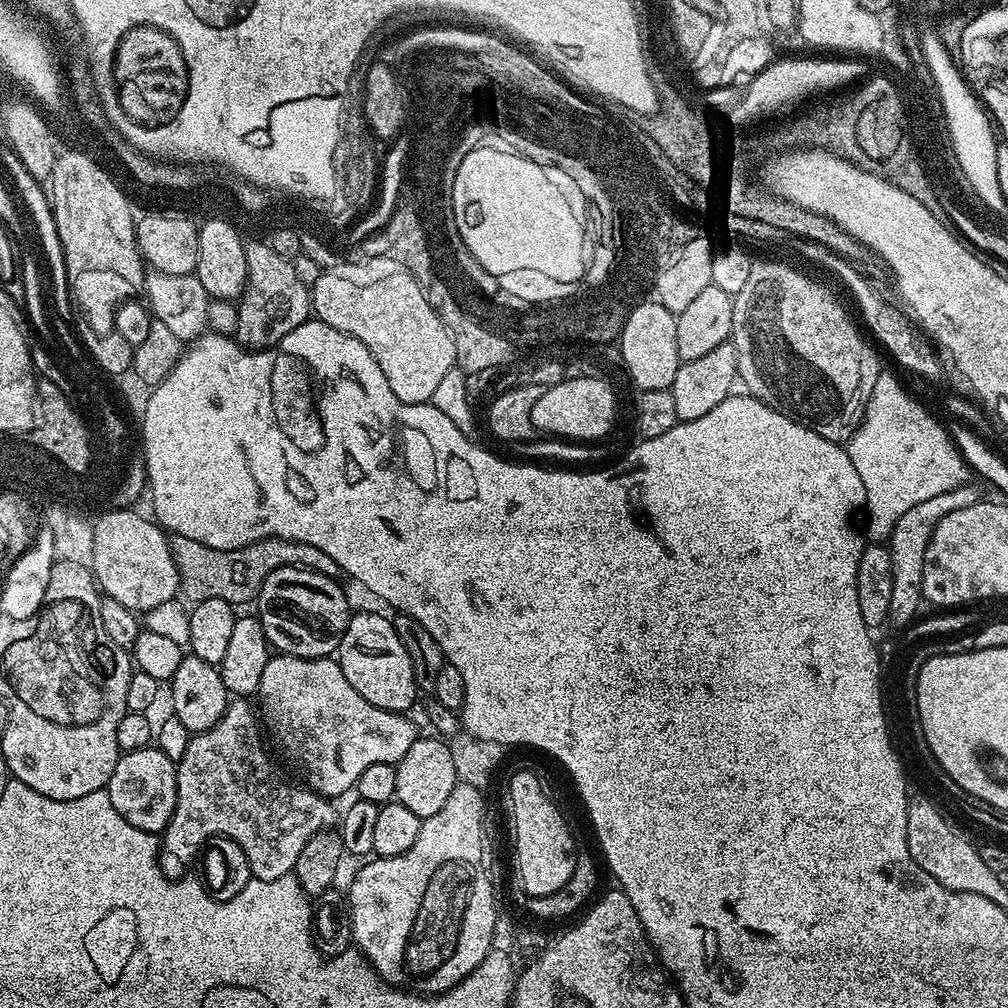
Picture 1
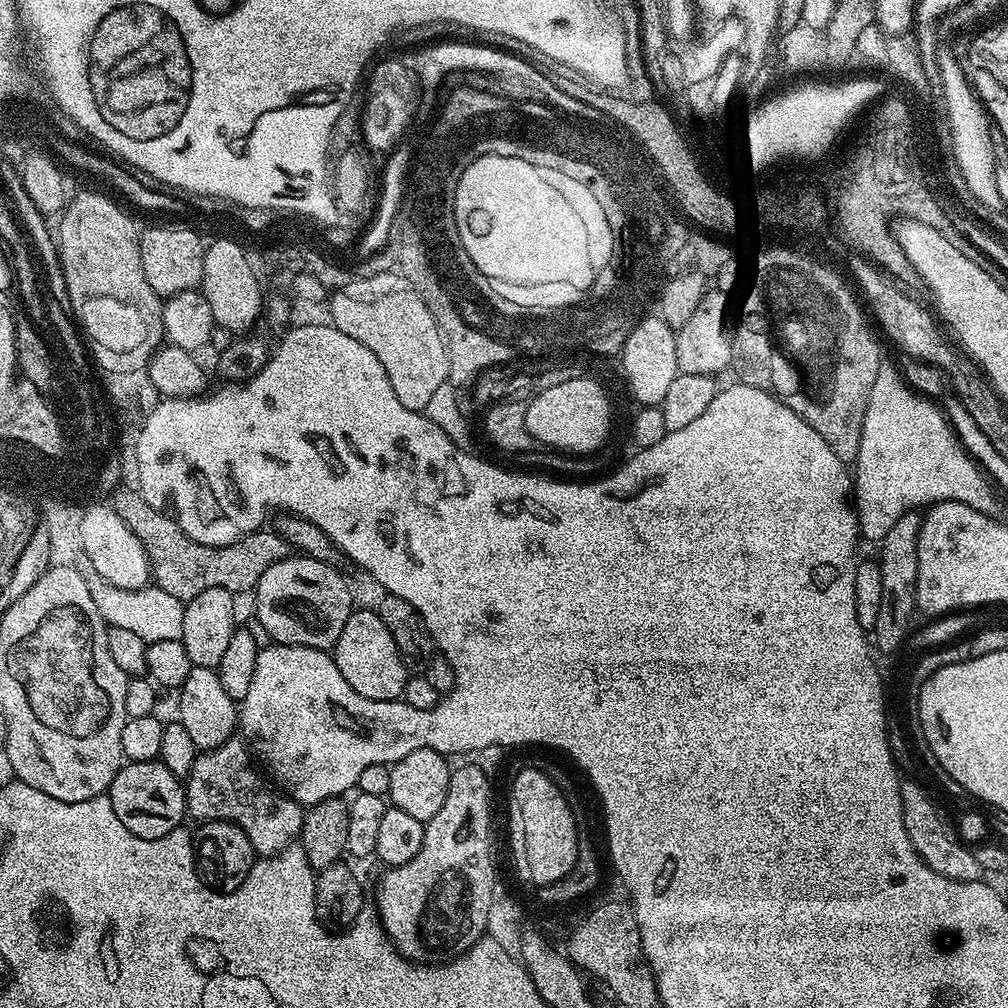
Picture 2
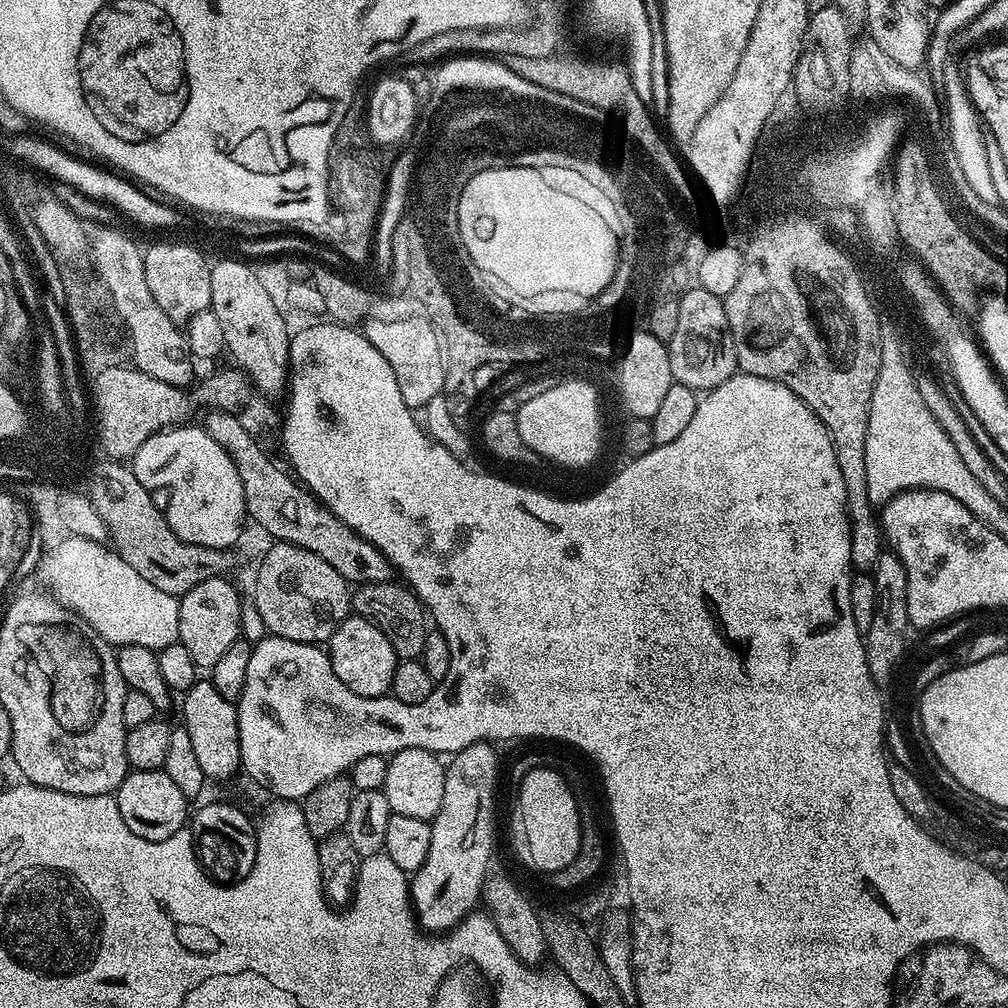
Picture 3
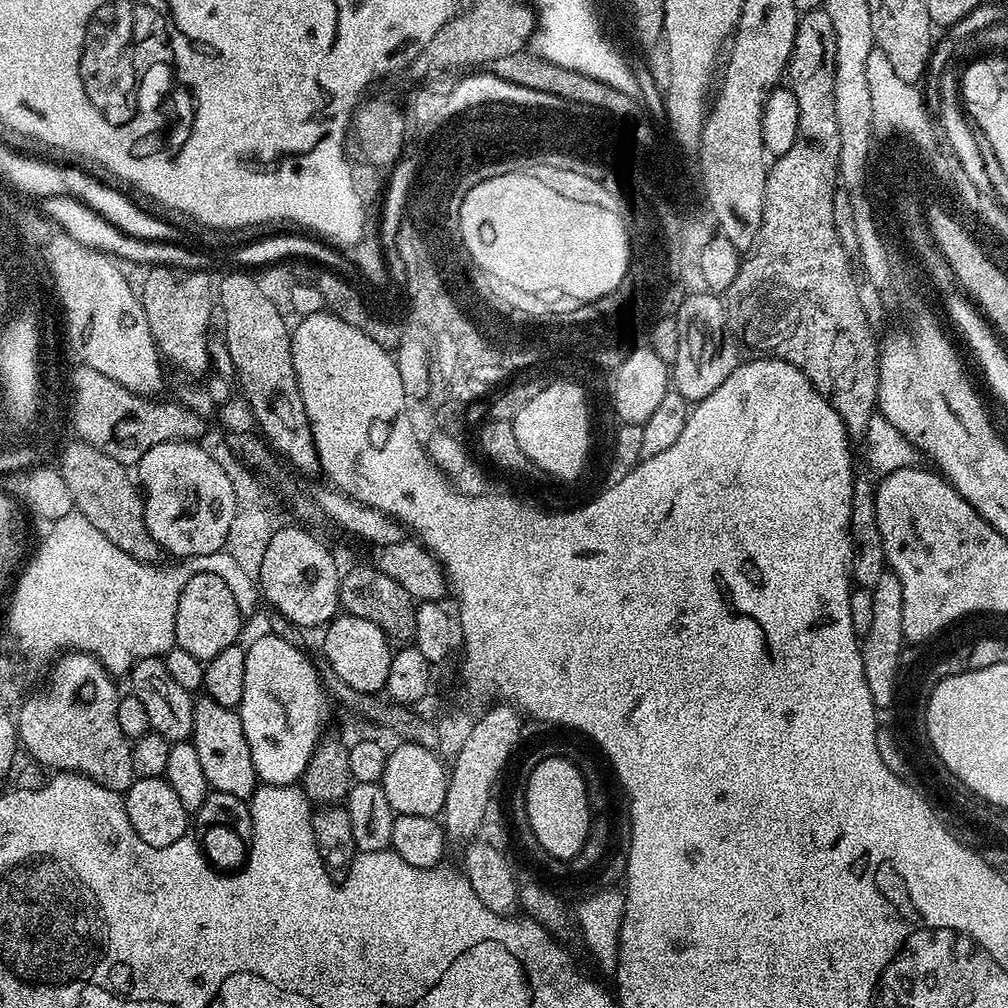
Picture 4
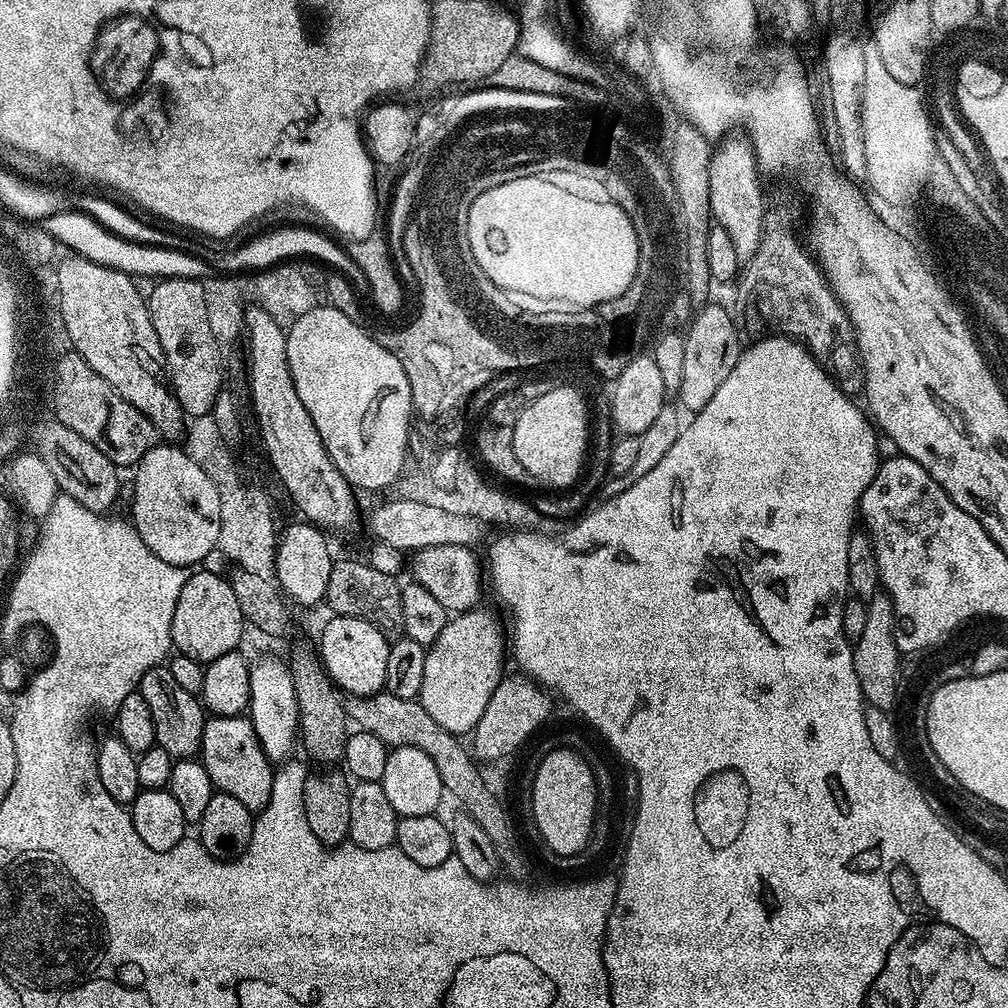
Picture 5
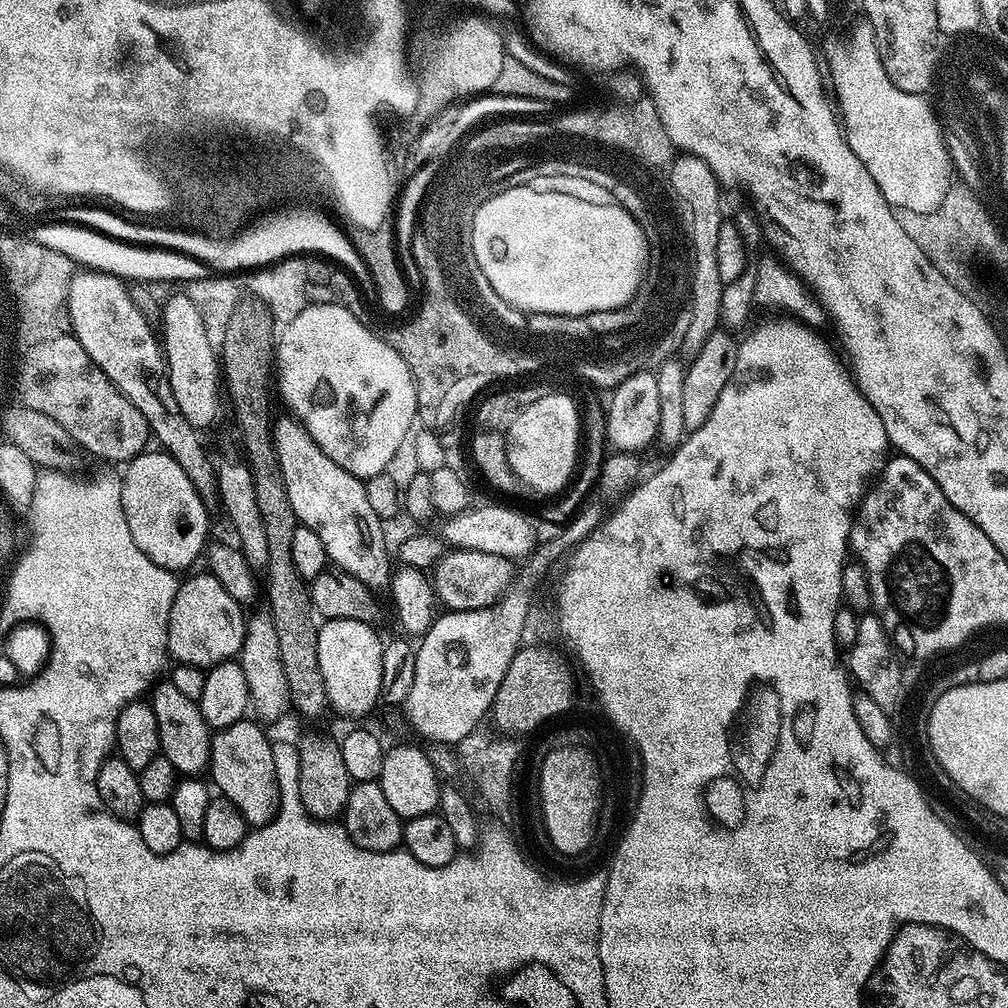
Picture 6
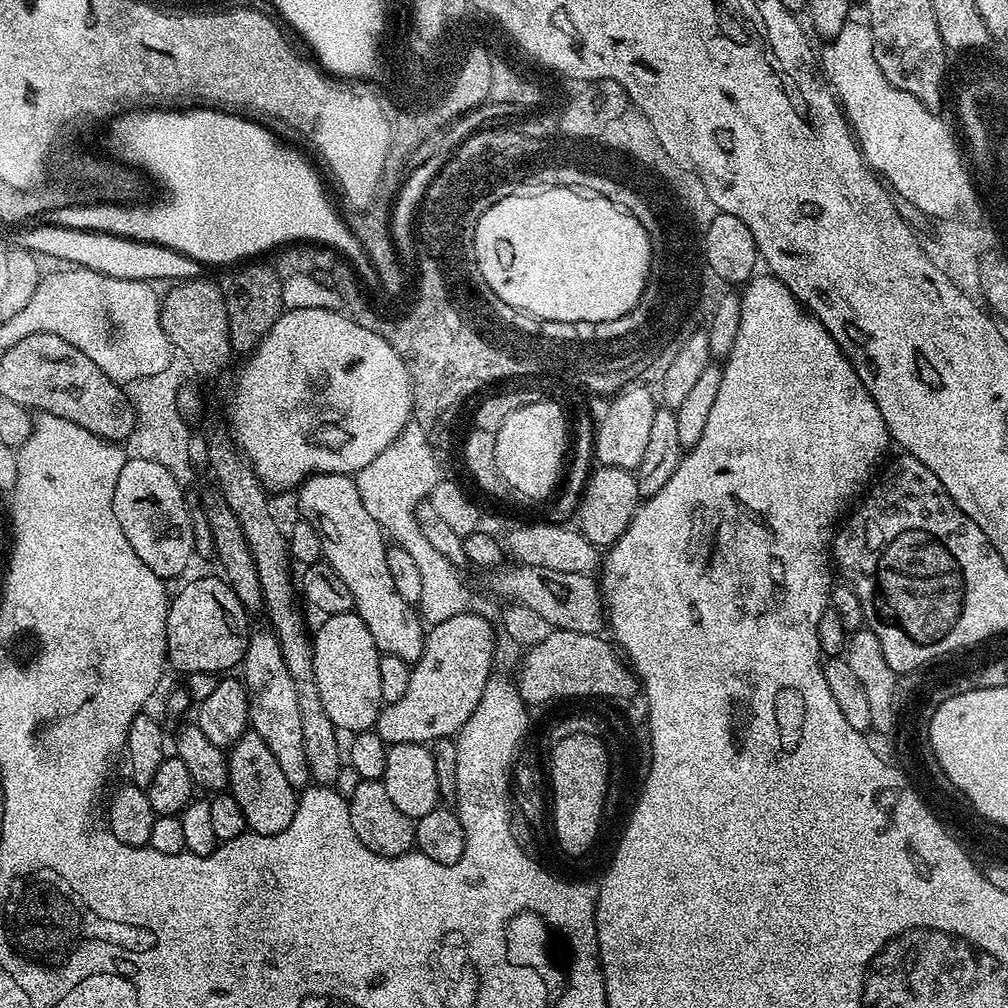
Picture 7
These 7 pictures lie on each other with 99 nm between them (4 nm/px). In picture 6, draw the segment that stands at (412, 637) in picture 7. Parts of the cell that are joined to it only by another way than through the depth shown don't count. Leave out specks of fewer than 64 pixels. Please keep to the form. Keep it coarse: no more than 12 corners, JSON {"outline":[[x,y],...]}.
{"outline":[[295,419],[272,444],[297,521],[339,571],[387,589],[368,485]]}

